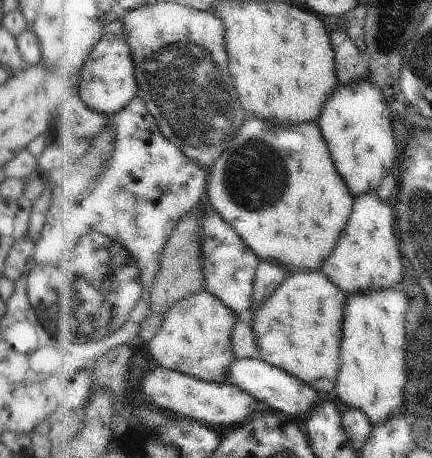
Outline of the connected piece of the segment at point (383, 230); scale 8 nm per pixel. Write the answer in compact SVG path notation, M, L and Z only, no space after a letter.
M377 192L357 197L350 225L344 231L338 248L326 262L323 272L349 295L395 289L405 278L403 248L395 226L395 208L379 198Z

